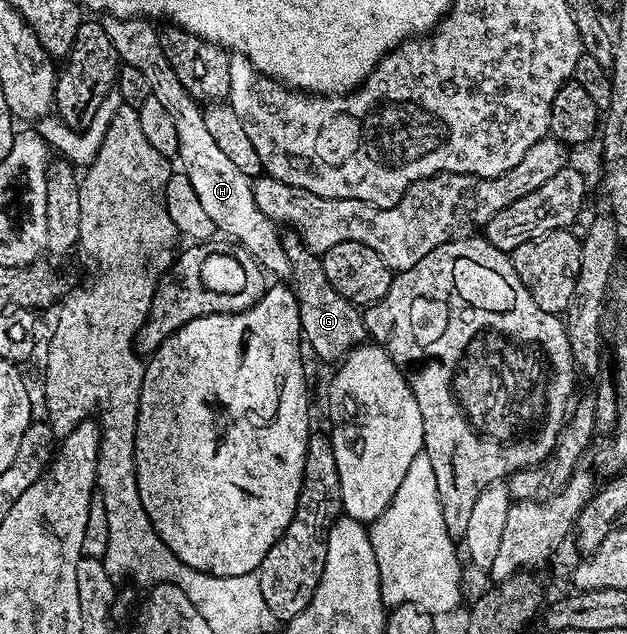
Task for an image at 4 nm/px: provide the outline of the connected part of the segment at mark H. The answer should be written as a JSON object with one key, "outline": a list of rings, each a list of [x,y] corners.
{"outline":[[[109,16],[104,25],[107,38],[111,38],[111,46],[115,46],[120,63],[135,66],[135,70],[142,72],[143,78],[147,78],[152,96],[175,121],[175,135],[179,138],[176,159],[181,160],[180,171],[190,180],[195,197],[211,218],[216,231],[247,249],[270,277],[291,277],[291,262],[287,262],[278,225],[267,219],[259,206],[255,206],[250,177],[245,176],[243,170],[237,169],[235,162],[231,162],[231,158],[219,150],[215,138],[211,138],[207,122],[203,122],[202,105],[193,100],[191,94],[187,94],[183,82],[175,78],[175,70],[171,70],[171,62],[167,62],[163,54],[158,29],[148,19],[124,16]]]}

